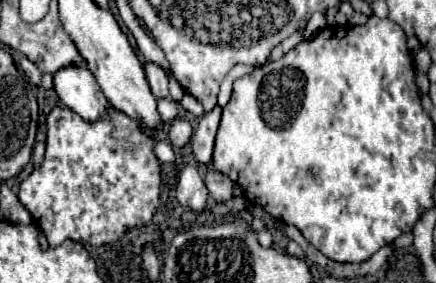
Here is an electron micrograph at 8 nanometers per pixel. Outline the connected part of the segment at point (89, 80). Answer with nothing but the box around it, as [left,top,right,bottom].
[54,66,110,122]

